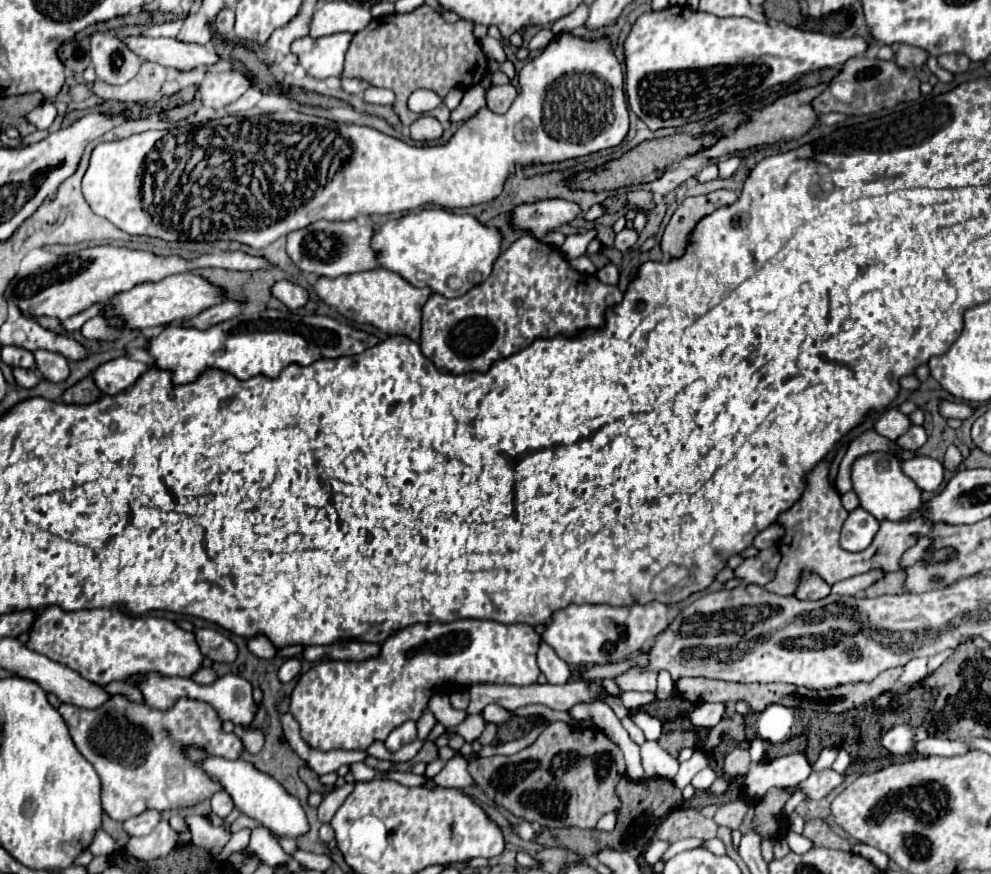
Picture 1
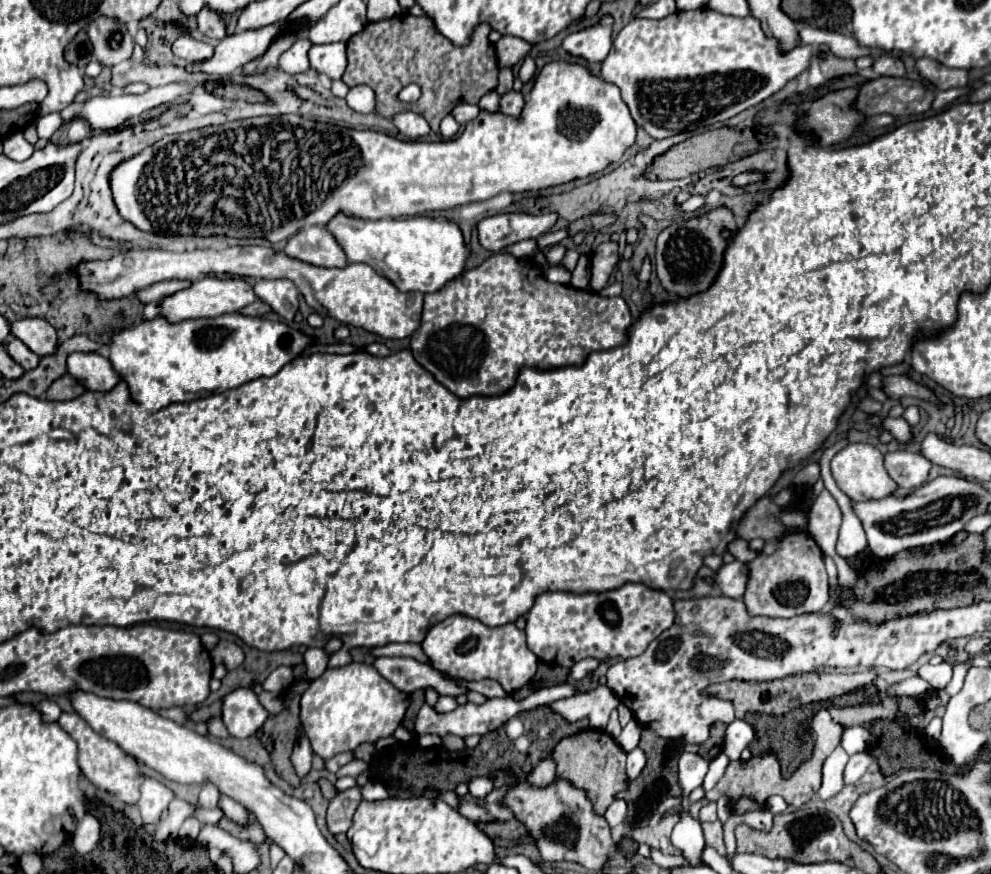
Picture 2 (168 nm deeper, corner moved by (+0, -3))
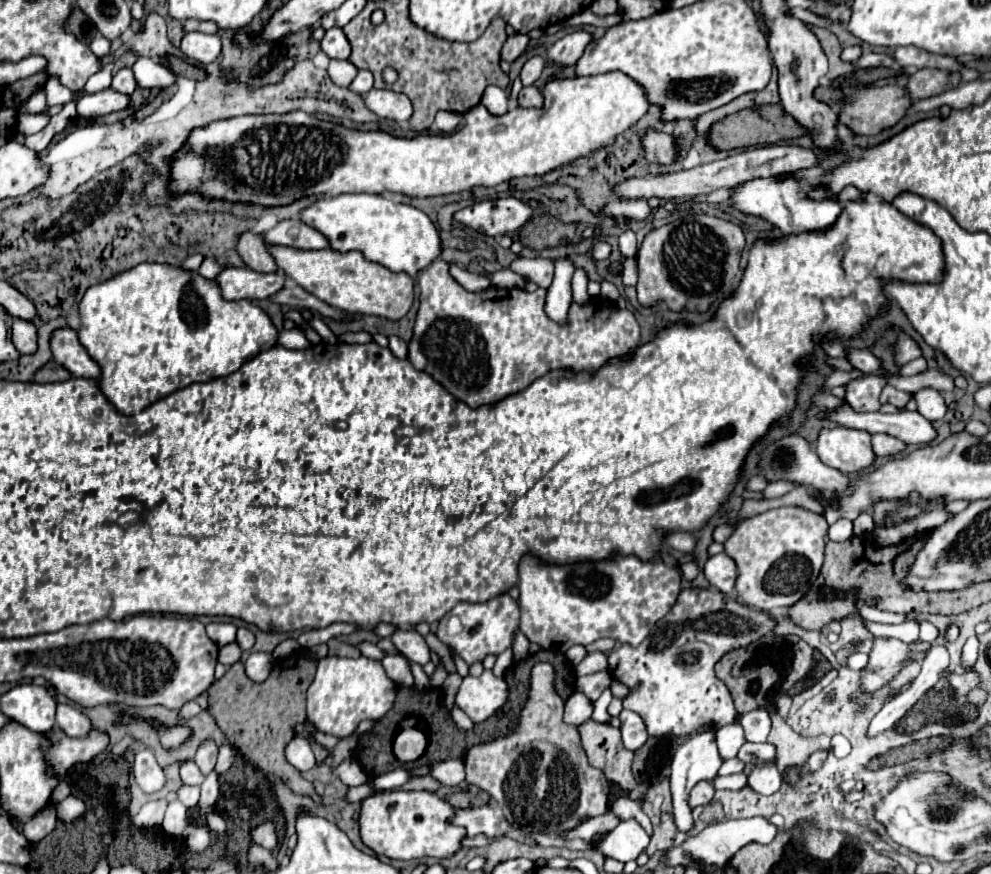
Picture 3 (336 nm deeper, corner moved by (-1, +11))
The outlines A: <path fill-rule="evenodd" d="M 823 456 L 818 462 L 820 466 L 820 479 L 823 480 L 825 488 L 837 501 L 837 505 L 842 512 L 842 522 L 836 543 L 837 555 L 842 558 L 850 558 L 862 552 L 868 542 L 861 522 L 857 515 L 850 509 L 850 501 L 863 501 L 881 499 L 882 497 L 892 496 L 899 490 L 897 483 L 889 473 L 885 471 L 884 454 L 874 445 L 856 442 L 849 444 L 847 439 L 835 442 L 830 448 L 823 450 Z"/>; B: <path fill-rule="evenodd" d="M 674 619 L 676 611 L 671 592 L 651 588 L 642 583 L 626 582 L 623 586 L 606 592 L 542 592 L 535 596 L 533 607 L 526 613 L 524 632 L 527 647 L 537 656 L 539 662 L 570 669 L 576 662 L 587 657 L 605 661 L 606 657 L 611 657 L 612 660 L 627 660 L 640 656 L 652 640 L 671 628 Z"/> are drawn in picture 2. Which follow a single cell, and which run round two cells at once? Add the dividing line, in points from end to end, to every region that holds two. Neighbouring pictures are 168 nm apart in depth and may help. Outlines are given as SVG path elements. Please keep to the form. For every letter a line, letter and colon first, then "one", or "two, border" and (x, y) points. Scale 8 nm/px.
A: two, border (848, 443), (830, 460), (829, 469), (836, 485), (850, 500)
B: one

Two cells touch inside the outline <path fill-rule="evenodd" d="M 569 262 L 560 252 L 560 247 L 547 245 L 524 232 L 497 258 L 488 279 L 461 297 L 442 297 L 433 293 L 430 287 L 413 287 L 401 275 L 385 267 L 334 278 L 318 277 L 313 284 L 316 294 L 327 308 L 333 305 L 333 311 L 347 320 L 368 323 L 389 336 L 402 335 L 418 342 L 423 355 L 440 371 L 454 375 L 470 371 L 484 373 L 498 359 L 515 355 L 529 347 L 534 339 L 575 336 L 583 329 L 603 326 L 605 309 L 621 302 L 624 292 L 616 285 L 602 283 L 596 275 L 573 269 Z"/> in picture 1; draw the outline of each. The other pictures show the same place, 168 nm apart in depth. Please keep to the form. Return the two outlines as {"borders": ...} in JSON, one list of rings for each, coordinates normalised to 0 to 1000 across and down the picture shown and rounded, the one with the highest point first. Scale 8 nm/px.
{"borders":[[[[532,265],[525,268],[522,276],[502,295],[497,311],[490,322],[476,328],[465,340],[451,341],[437,335],[428,346],[423,391],[427,406],[444,424],[458,429],[474,424],[488,427],[503,411],[520,406],[534,397],[539,388],[580,384],[591,375],[605,375],[609,371],[610,354],[627,346],[630,334],[622,326],[607,324],[601,315],[578,308],[574,300],[565,288],[565,283],[552,280]]],[[[388,305],[337,318],[321,317],[316,325],[319,336],[329,351],[336,349],[336,356],[343,358],[350,366],[374,371],[393,384],[406,383],[424,391],[426,349],[437,336],[434,328],[417,328],[405,315]]]]}

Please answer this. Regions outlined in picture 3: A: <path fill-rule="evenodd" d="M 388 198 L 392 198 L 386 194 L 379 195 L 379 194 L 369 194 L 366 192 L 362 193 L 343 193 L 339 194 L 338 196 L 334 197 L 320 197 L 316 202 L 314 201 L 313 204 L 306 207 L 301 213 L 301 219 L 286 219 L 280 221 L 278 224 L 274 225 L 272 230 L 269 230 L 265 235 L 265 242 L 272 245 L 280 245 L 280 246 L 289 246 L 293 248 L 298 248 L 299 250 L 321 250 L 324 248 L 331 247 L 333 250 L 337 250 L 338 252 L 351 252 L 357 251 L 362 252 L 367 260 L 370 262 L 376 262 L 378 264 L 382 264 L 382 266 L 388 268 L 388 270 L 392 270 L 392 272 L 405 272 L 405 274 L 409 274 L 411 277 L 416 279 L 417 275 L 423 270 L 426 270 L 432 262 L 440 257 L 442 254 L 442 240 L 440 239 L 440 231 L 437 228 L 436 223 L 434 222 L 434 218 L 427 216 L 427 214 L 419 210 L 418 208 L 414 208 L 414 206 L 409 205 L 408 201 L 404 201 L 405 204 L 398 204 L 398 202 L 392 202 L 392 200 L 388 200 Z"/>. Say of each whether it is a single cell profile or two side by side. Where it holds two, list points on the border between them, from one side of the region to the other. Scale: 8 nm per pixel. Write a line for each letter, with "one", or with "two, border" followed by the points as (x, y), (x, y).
A: two, border (300, 219), (317, 229), (329, 241), (330, 246)

